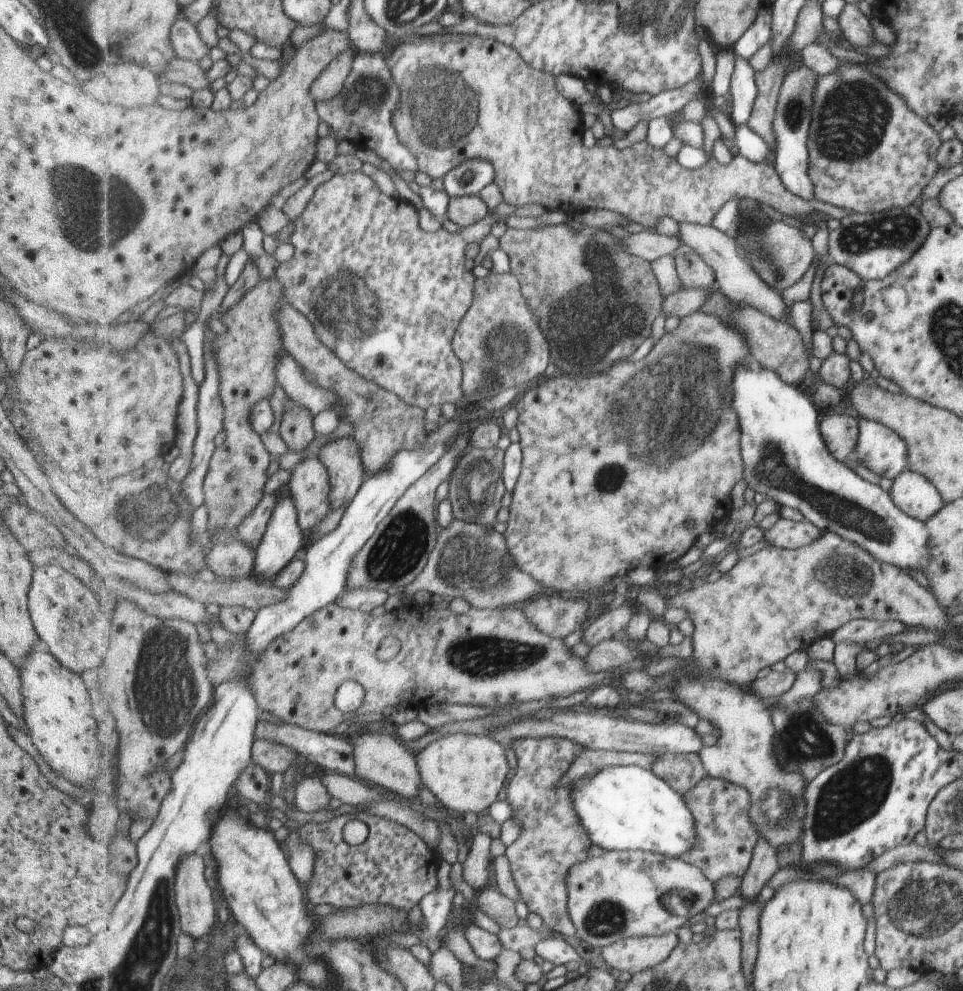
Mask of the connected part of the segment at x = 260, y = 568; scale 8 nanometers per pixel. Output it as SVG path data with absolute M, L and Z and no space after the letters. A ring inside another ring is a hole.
M283 486L276 491L280 500L275 507L273 516L268 524L266 533L255 550L256 561L254 562L253 576L259 581L271 581L297 556L306 550L306 538L304 530L299 522L299 514L288 486Z

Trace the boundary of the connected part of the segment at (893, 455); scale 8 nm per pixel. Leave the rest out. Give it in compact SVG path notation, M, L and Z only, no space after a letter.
M859 419L859 436L854 451L857 460L877 476L893 480L905 466L904 439L884 424Z

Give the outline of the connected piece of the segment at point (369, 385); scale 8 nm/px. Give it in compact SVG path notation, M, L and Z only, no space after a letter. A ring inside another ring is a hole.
M288 300L276 314L283 335L284 348L295 362L307 372L315 386L333 389L345 405L346 419L355 424L351 437L355 437L361 449L366 474L374 475L388 469L396 452L419 448L428 437L425 432L426 409L406 403L400 396L382 389L350 368L320 337L308 315L295 308Z

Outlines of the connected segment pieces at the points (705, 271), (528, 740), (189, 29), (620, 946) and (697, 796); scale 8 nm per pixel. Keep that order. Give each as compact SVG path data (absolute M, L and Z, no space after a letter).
M695 251L675 256L676 269L685 289L717 285L714 270Z
M523 737L512 740L510 749L512 749L511 756L516 766L516 772L508 785L506 799L514 810L513 818L520 821L522 828L521 836L515 841L515 844L508 846L505 850L512 866L514 882L519 890L521 900L524 901L530 912L541 916L543 925L547 925L552 931L565 936L565 938L576 938L578 930L568 907L568 876L576 864L590 858L589 848L593 842L577 812L576 802L572 795L575 782L571 786L565 787L561 780L567 776L571 764L586 748L567 737Z
M185 15L177 20L177 26L173 25L172 32L176 57L188 61L198 61L209 54L210 48L207 48L201 34L197 32L195 25Z
M679 934L656 937L629 937L601 950L608 966L631 975L665 962L681 942Z
M707 776L683 796L696 818L698 841L681 859L701 868L714 883L726 876L744 877L752 864L752 856L761 835L750 814L750 790L725 779Z

